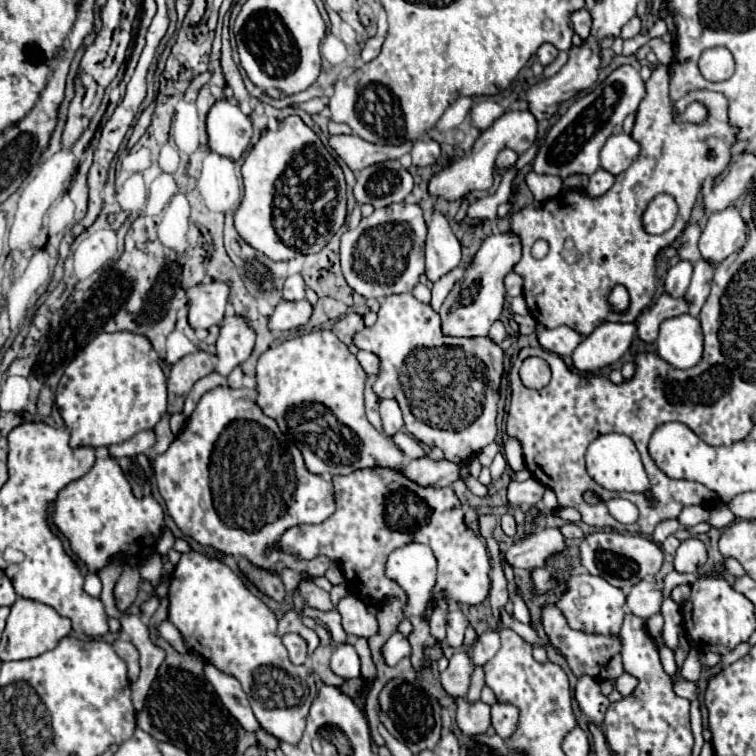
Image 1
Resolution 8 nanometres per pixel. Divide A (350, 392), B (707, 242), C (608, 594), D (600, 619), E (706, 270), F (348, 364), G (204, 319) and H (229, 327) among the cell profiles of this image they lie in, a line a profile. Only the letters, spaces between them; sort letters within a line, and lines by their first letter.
A F
B
C D
E
G
H

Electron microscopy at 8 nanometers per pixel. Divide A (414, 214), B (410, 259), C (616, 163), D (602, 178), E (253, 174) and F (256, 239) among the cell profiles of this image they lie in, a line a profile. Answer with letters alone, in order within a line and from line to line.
A B
C
D
E F

